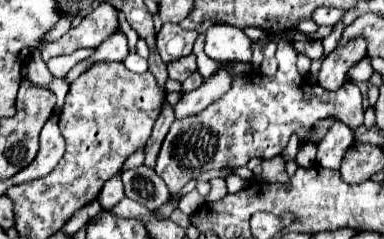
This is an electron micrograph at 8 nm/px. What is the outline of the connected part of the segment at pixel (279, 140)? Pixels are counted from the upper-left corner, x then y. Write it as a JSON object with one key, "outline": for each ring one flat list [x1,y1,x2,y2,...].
{"outline":[[290,40,278,42,278,72,274,76,264,74,246,74,236,76,230,84,230,90,214,100,206,110,202,110,196,116,176,120,164,138,158,162,156,162,156,174,166,182,170,192,178,192,186,182,190,182,196,174,212,168,240,168,246,166,250,158,274,158,284,152,288,146,288,140,292,134,298,136,300,144,312,140,312,128,316,122,324,118,334,118,338,122,348,124,352,130,362,126,364,110,362,110,362,94,356,84,346,82,336,92,324,92,324,88,310,84,304,76,296,70,296,52,290,46]]}

